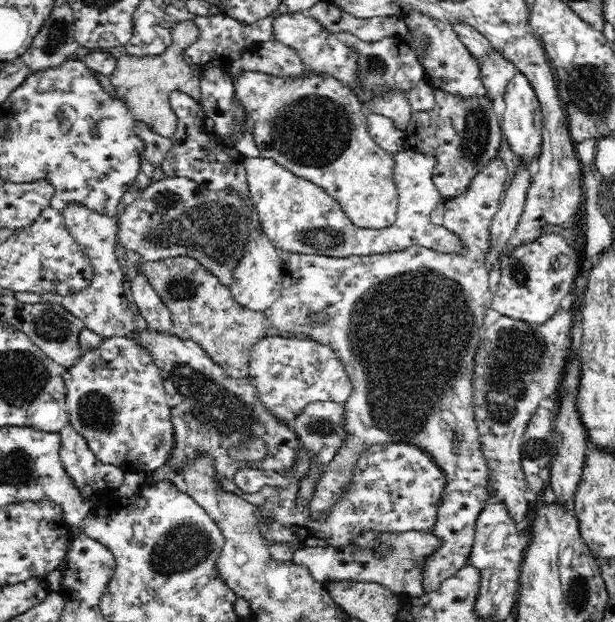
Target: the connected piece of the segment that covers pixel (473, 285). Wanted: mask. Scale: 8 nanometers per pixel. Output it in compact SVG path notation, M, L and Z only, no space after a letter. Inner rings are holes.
M496 158L487 168L484 168L470 184L468 191L464 195L458 197L445 198L440 202L432 213L434 222L442 227L446 227L449 230L454 231L459 235L467 245L467 252L463 256L457 256L454 254L444 254L434 249L429 249L414 243L414 245L408 245L404 249L398 249L398 251L390 253L377 253L371 256L350 256L350 257L326 257L320 254L310 253L296 253L292 249L282 249L281 258L283 259L283 285L280 295L276 298L276 301L272 302L265 309L265 314L271 321L273 327L276 327L281 334L295 337L306 337L308 340L314 340L320 342L322 345L329 345L336 353L340 362L343 363L350 382L352 382L353 391L348 401L345 403L346 410L348 410L348 426L347 430L349 438L347 444L339 449L339 452L333 457L333 462L330 462L327 467L326 476L323 477L323 484L320 485L320 489L317 492L314 501L312 501L311 509L316 514L322 514L328 505L333 501L333 495L341 489L341 486L346 486L349 481L349 470L352 469L353 462L356 461L357 450L360 449L362 442L376 442L376 441L414 441L419 445L427 446L427 449L431 450L431 453L438 457L439 464L447 470L448 476L448 493L443 497L443 505L439 509L439 523L432 529L432 533L438 537L442 537L445 541L440 549L429 559L425 569L425 589L432 590L436 586L440 585L444 578L450 577L460 571L462 567L470 563L470 557L475 542L475 525L477 517L481 512L482 503L488 495L487 482L488 482L488 466L486 458L483 456L481 450L481 443L479 440L479 431L477 430L477 424L475 419L475 410L473 409L473 374L475 371L475 358L476 353L479 350L478 343L480 342L480 327L482 327L483 319L486 311L486 303L484 303L484 295L490 287L489 273L491 272L492 263L489 261L489 257L494 252L494 233L491 233L491 227L495 219L495 215L501 206L502 192L506 187L506 181L508 181L508 170L504 165L504 161L501 158ZM323 309L329 315L330 321L327 324L316 326L316 324L310 324L308 319L308 313L312 313L313 310Z

